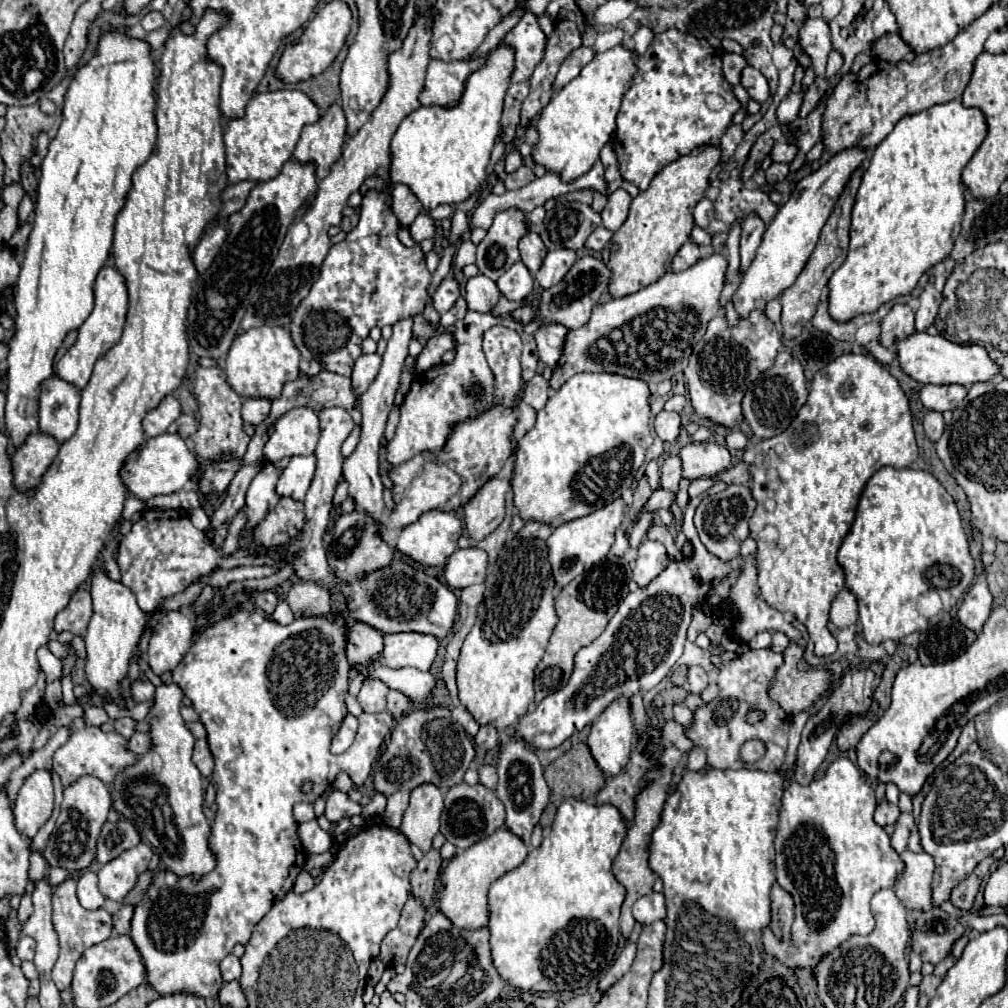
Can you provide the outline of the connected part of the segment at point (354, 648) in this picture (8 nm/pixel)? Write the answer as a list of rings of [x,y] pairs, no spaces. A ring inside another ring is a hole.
[[[347,619],[347,659],[349,665],[371,665],[383,651],[383,633],[371,625]]]

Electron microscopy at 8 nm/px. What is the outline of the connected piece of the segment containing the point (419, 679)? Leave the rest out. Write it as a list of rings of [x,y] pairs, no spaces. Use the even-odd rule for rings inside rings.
[[[375,665],[371,669],[371,675],[381,679],[383,683],[387,683],[389,689],[403,691],[409,699],[419,701],[419,703],[429,701],[431,689],[435,685],[431,673],[423,673],[423,671],[413,669],[413,667],[391,669],[391,667],[385,667],[385,665]]]

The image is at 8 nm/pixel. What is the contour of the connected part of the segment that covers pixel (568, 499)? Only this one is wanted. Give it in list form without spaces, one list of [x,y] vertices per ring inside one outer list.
[[[579,373],[557,389],[547,405],[537,411],[533,429],[515,443],[511,489],[519,517],[527,523],[539,521],[549,527],[559,527],[619,499],[631,487],[637,469],[645,461],[645,451],[653,443],[649,433],[649,395],[649,387],[641,379],[611,373]]]

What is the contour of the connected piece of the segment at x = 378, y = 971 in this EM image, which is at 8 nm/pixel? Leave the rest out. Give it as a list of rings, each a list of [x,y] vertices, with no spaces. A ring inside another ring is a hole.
[[[375,957],[373,961],[371,961],[371,965],[369,965],[369,985],[371,987],[375,987],[375,983],[381,979],[381,975],[383,975],[383,971],[385,971],[385,967],[383,967],[383,963]]]

